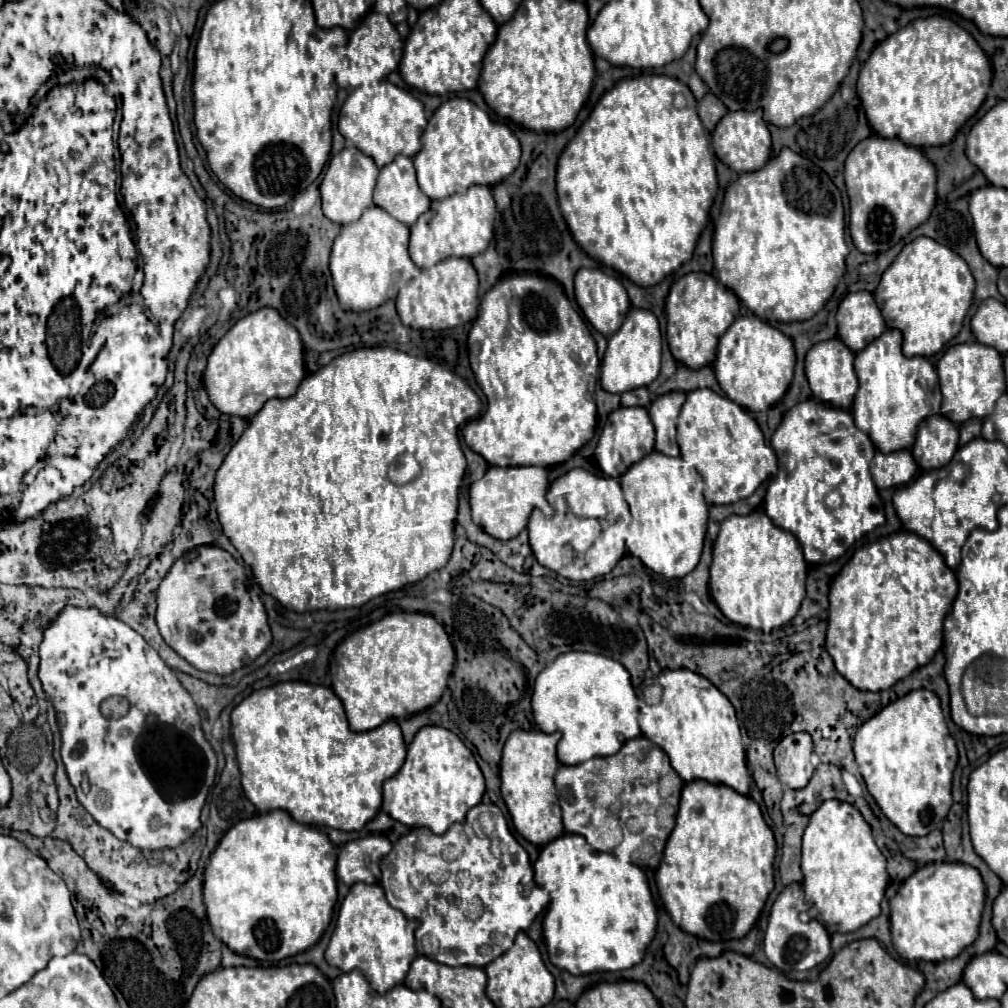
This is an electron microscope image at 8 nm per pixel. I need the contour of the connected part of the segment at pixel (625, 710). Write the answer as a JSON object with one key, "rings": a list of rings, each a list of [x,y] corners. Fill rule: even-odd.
{"rings":[[[569,651],[559,655],[537,675],[531,707],[541,731],[561,733],[557,757],[563,765],[615,755],[627,739],[641,735],[637,725],[637,695],[627,669],[599,653]]]}

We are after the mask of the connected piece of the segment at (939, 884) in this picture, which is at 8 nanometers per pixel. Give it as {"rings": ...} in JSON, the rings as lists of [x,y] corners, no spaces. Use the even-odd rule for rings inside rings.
{"rings":[[[943,861],[915,869],[915,873],[899,887],[897,895],[891,899],[891,935],[897,953],[907,961],[923,959],[933,963],[957,957],[967,945],[971,945],[977,939],[983,903],[985,903],[985,883],[975,867],[965,863]]]}

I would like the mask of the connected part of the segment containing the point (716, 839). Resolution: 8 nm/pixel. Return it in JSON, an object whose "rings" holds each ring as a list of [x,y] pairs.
{"rings":[[[703,779],[685,783],[675,827],[667,839],[661,863],[655,873],[661,901],[673,923],[685,933],[709,941],[729,941],[747,935],[773,889],[775,849],[777,845],[773,831],[765,823],[759,805],[751,797],[737,793],[727,785],[715,785]]]}

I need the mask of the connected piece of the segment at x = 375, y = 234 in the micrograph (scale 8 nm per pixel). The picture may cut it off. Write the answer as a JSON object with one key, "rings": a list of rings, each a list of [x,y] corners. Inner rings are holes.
{"rings":[[[377,205],[365,209],[361,219],[343,225],[339,237],[333,243],[329,261],[341,307],[347,311],[367,311],[379,307],[387,299],[393,299],[417,271],[409,257],[407,243],[409,227],[393,219],[385,209]]]}

